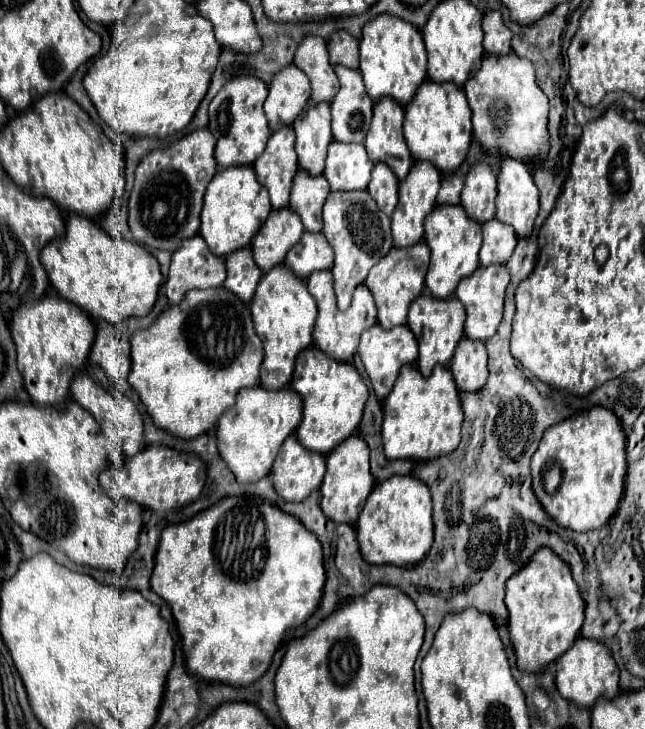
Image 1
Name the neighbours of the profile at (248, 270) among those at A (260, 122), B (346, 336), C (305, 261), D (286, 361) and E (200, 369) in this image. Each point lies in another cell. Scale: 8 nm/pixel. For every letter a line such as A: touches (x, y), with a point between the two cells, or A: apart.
A: apart
B: apart
C: apart
D: touches (256, 289)
E: touches (235, 295)

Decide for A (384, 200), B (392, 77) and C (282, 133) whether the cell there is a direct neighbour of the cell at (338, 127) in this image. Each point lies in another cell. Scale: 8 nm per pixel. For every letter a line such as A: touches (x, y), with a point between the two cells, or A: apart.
A: apart
B: touches (364, 86)
C: apart

